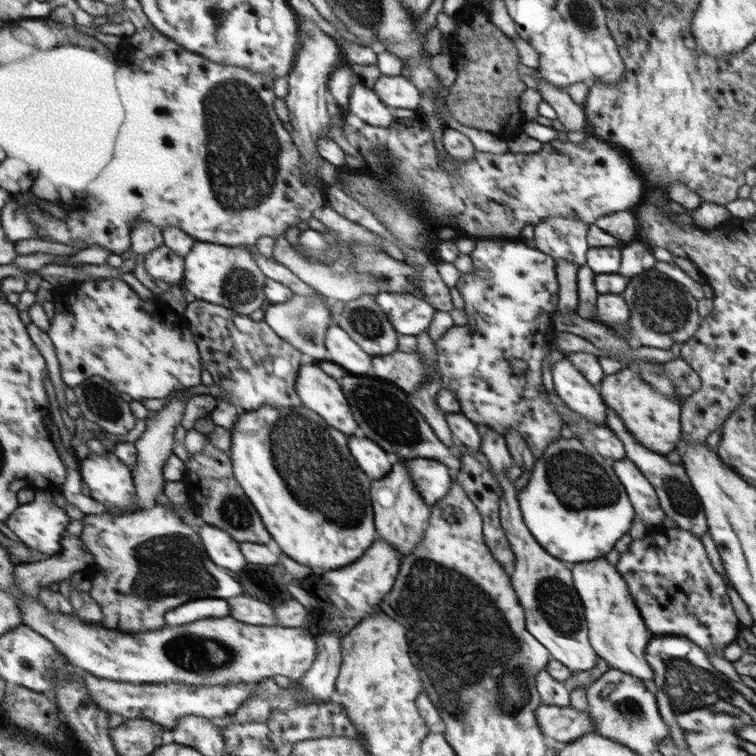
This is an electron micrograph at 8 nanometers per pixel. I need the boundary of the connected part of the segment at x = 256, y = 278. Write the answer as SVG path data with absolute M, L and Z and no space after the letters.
M197 241L185 259L187 271L184 285L186 291L193 293L197 299L231 307L232 310L250 316L258 308L265 308L268 305L266 302L270 302L266 292L268 276L248 248Z

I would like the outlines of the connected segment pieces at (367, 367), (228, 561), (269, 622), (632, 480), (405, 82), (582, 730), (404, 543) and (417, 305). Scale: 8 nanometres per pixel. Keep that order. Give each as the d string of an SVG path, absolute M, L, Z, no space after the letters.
M332 326L332 329L327 330L326 348L328 352L326 360L354 374L372 374L374 357L366 354L342 328Z
M205 524L202 526L200 534L202 534L203 541L215 564L232 568L236 572L240 572L242 568L248 566L242 543L227 530Z
M240 596L240 598L230 598L232 604L232 616L242 622L256 626L278 626L278 614L276 608L268 602Z
M624 457L614 462L614 468L627 491L628 498L634 504L636 516L642 519L645 525L662 524L665 512L655 488L644 478L635 462Z
M382 75L372 89L386 106L414 110L420 102L419 88L410 79L402 76Z
M554 705L539 708L539 726L550 738L558 742L572 742L586 734L586 728L592 726L587 711Z
M400 458L400 461L396 461L392 465L392 470L388 475L371 481L371 500L374 503L374 518L378 537L392 543L392 547L400 553L400 560L406 554L412 553L414 546L418 546L420 541L424 540L424 529L427 528L427 522L431 518L428 502L424 501L419 490L416 490L414 479L408 473L402 459L404 458Z
M378 292L377 302L387 312L393 327L400 334L424 333L434 321L437 311L422 298L412 296L412 293Z

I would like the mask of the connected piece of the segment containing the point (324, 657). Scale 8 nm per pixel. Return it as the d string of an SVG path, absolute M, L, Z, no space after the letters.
M321 632L315 636L319 652L310 671L296 681L304 685L314 702L329 702L335 690L336 678L343 664L343 647L340 633Z

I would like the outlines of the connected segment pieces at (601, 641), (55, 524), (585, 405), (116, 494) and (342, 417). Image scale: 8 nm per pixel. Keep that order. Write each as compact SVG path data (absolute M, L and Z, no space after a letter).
M606 557L590 562L572 564L575 589L586 608L587 626L590 628L590 642L596 654L608 663L609 668L634 675L642 681L654 681L652 666L648 666L647 646L651 632L636 606L634 597L618 567L608 563Z
M48 489L40 490L33 503L21 505L8 519L8 526L22 542L55 557L64 550L64 532L70 522L71 515L56 505L53 491Z
M560 360L552 369L552 382L557 395L585 420L595 424L605 424L608 416L607 404L602 393L571 360Z
M93 451L87 459L80 461L82 482L91 489L91 496L103 503L108 510L114 509L114 507L128 507L131 512L139 510L136 508L138 488L136 488L133 469L134 467L122 461L114 451L108 453Z
M300 366L299 374L300 378L296 378L296 390L300 390L302 404L310 410L316 410L320 418L328 418L328 422L332 422L336 430L344 430L344 434L359 435L360 422L355 422L356 410L352 410L352 398L348 398L348 390L344 390L344 386L338 386L340 382L324 374L318 366Z

